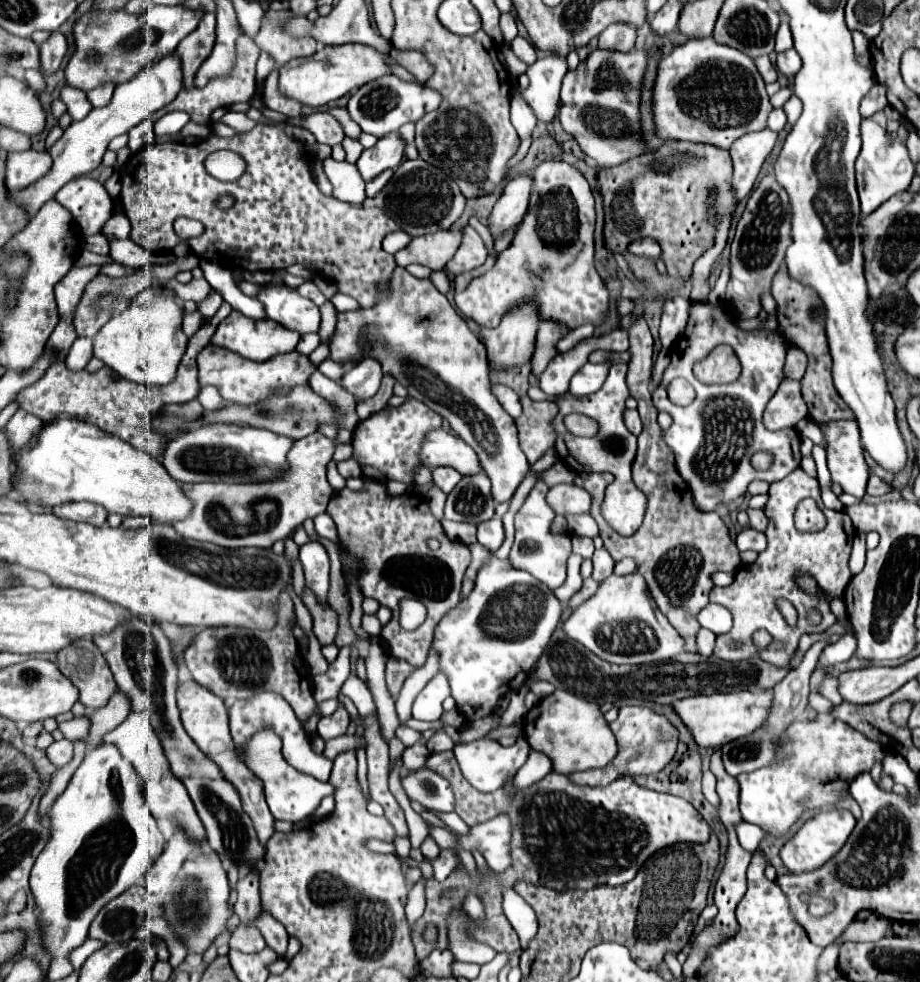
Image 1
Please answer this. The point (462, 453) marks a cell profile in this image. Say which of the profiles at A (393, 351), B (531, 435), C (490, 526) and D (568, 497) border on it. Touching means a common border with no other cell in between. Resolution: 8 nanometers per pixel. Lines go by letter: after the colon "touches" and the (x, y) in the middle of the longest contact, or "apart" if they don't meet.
A: touches (472, 448)
B: apart
C: apart
D: apart

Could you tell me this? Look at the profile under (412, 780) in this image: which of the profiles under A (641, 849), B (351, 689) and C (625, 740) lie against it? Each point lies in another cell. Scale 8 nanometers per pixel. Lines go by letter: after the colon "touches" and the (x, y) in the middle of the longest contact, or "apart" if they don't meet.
A: touches (448, 782)
B: apart
C: apart

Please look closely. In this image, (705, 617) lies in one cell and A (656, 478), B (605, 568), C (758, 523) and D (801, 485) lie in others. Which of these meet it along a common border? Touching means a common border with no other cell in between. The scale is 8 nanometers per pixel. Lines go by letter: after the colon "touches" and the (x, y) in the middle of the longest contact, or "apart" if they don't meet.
A: touches (698, 613)
B: apart
C: apart
D: touches (730, 614)

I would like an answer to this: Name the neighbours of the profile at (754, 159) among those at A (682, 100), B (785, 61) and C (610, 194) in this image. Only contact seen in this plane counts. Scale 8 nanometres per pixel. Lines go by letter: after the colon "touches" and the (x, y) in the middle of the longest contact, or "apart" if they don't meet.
A: touches (745, 134)
B: apart
C: touches (731, 177)

